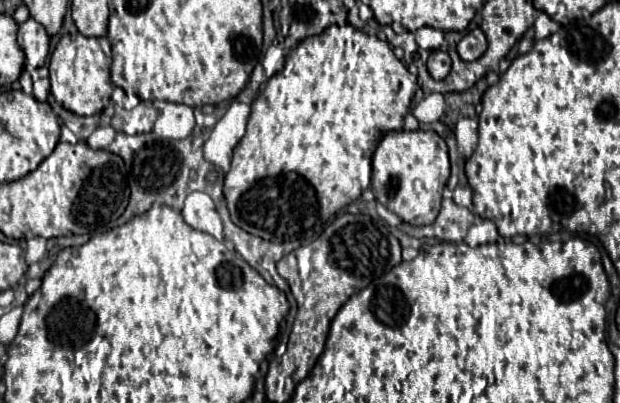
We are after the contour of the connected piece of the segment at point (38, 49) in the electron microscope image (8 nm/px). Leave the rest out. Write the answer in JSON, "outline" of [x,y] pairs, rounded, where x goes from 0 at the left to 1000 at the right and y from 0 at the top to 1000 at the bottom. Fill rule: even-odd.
{"outline":[[[44,47],[40,57],[31,62],[27,77],[27,107],[40,132],[40,161],[44,166],[69,166],[76,132],[79,132],[79,87],[69,72],[69,62],[63,62],[53,47]]]}

